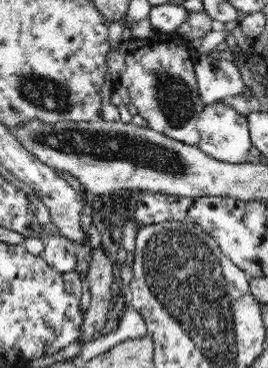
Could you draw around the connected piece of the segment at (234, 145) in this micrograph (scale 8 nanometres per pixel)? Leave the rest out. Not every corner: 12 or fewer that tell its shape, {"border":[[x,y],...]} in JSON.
{"border":[[226,102],[205,105],[198,147],[226,163],[246,163],[247,116]]}

